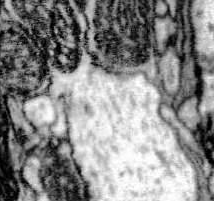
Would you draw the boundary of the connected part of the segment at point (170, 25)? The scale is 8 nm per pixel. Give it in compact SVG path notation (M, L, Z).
M157 17L153 23L155 29L155 37L157 37L157 53L161 53L167 47L167 41L171 41L175 37L177 31L177 21L167 17Z

